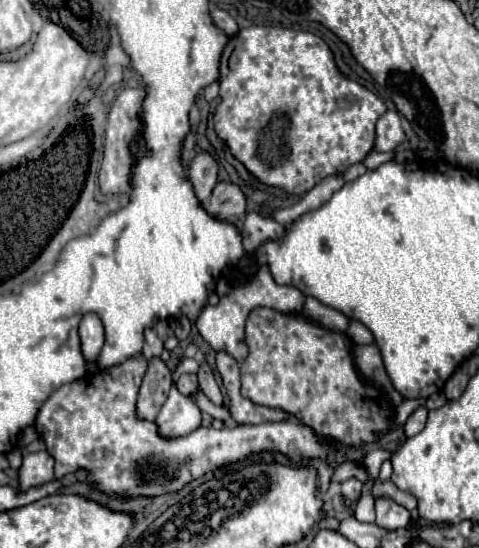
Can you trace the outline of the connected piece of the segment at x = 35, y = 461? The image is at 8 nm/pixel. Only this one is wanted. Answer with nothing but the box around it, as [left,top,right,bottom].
[19,451,53,491]

